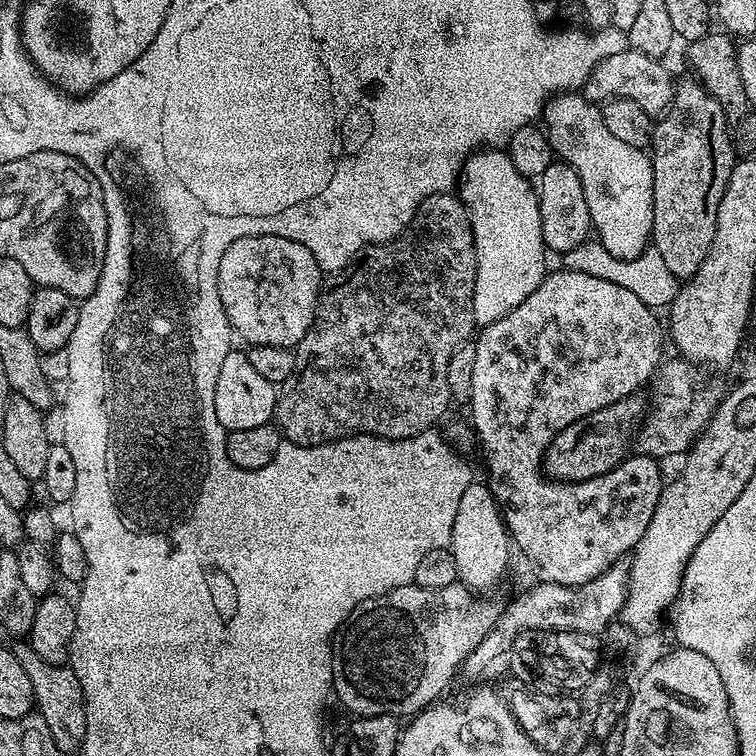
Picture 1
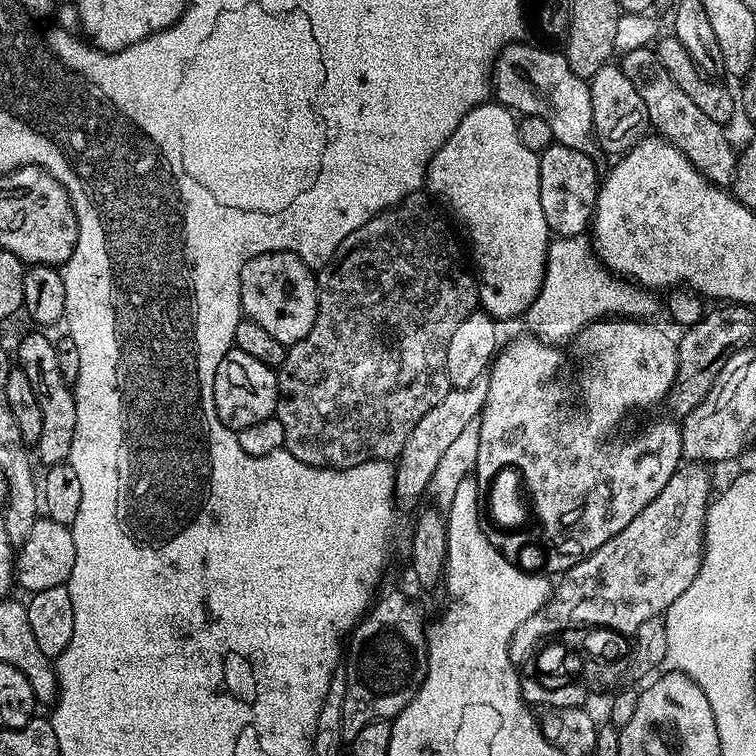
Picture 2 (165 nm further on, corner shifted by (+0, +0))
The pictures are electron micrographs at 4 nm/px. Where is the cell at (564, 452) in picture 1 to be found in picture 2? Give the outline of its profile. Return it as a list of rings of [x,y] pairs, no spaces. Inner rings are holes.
[[[733,305],[717,307],[718,310],[707,311],[694,327],[685,329],[677,339],[679,356],[679,372],[676,384],[669,392],[669,405],[674,405],[677,417],[688,416],[690,410],[698,406],[699,402],[709,393],[713,382],[716,381],[722,366],[738,349],[745,347],[754,332],[753,312],[747,305]]]

